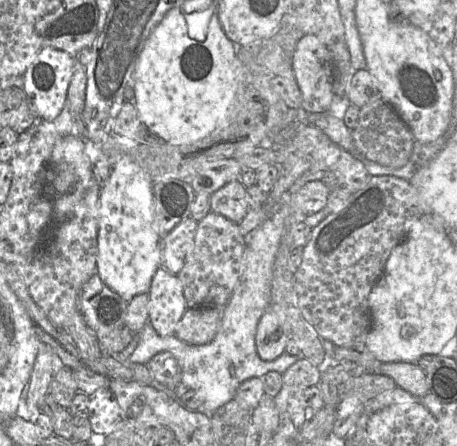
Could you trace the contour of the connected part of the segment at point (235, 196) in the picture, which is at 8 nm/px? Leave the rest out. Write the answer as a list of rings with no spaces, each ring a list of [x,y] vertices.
[[[235,179],[209,195],[210,212],[239,223],[249,210],[246,187]]]

